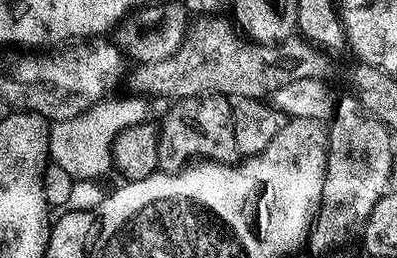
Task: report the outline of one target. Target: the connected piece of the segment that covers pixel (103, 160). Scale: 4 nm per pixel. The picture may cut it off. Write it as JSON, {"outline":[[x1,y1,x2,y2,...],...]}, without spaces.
{"outline":[[142,95,118,97,115,101,103,99,88,111,64,121,55,121,50,126,50,155,53,164,64,167,75,181,98,181,106,172,111,172,113,143,128,127,147,120,147,98]]}

